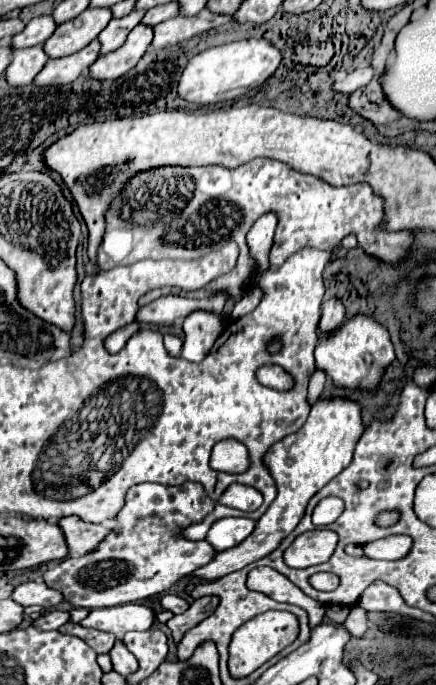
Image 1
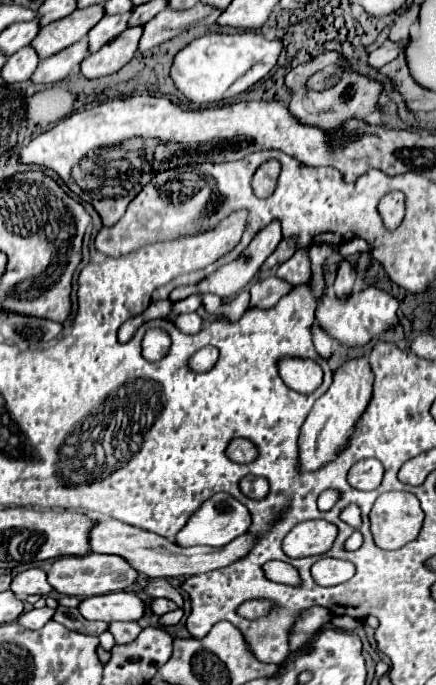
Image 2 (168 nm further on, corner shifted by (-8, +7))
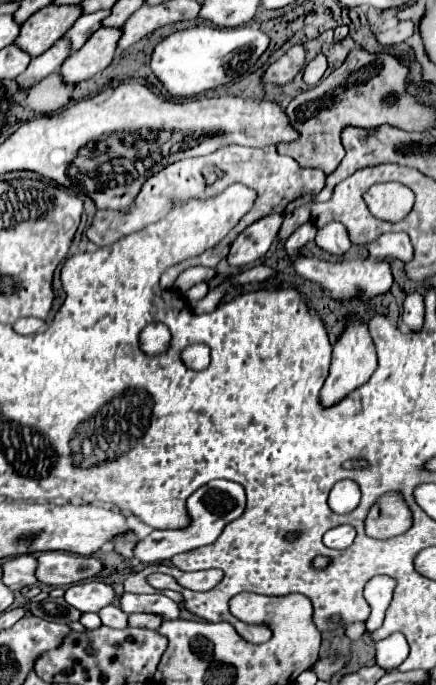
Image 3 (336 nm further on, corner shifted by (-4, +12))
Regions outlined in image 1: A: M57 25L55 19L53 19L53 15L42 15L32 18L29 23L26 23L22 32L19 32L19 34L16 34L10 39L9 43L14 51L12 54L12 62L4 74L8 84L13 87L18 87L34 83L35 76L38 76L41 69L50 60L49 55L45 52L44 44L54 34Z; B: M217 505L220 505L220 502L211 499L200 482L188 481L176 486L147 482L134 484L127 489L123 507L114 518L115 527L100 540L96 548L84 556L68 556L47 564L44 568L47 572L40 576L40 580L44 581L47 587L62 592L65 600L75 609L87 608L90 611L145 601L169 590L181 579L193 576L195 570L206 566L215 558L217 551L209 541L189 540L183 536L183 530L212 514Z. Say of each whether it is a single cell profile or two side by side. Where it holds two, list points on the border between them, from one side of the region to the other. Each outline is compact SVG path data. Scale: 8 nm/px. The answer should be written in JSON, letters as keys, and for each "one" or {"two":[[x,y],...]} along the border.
{"A":{"two":[[43,45],[38,44],[14,50]]},"B":"one"}

